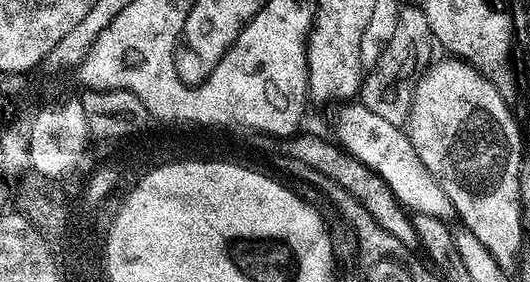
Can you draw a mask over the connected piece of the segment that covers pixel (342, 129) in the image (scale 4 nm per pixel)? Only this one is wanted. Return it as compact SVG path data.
M358 100L344 105L340 110L343 111L335 122L336 136L334 135L338 145L369 168L373 168L373 172L377 172L377 176L381 176L381 180L389 184L393 196L397 196L404 210L412 215L424 214L444 220L452 217L449 196L445 196L441 184L433 180L433 172L429 172L429 168L421 164L421 156L417 156L406 129L389 124L389 120L369 112L369 108L365 108Z

